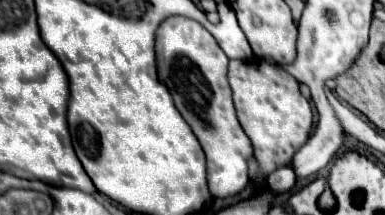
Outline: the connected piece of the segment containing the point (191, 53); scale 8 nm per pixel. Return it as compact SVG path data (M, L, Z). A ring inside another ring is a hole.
M173 16L167 18L159 30L157 30L157 70L159 80L169 88L173 102L181 116L187 120L187 124L193 128L195 136L199 138L205 156L207 156L207 178L209 178L209 190L215 198L227 198L239 194L249 184L247 174L247 158L253 154L251 140L243 134L243 128L235 116L235 106L231 100L231 88L227 82L227 64L229 58L219 48L215 38L195 20Z

